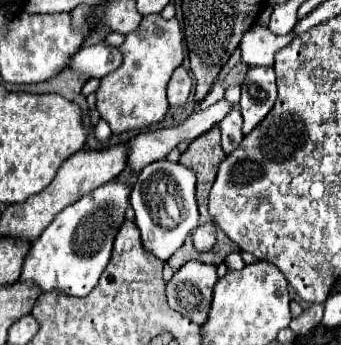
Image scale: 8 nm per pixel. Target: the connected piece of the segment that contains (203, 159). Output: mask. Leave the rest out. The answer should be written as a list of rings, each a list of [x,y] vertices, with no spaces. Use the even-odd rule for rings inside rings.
[[[214,126],[210,132],[192,140],[188,150],[178,160],[182,166],[194,170],[196,174],[196,200],[200,218],[208,218],[208,194],[224,158],[226,154],[220,146],[220,128]]]

